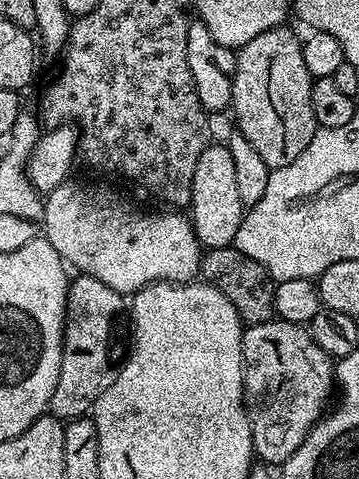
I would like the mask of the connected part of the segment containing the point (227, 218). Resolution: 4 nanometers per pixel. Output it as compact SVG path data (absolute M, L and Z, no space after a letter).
M210 143L206 145L203 155L199 155L199 163L195 163L192 209L193 230L206 250L228 249L233 245L241 226L243 206L235 184L235 162L231 159L228 144Z

